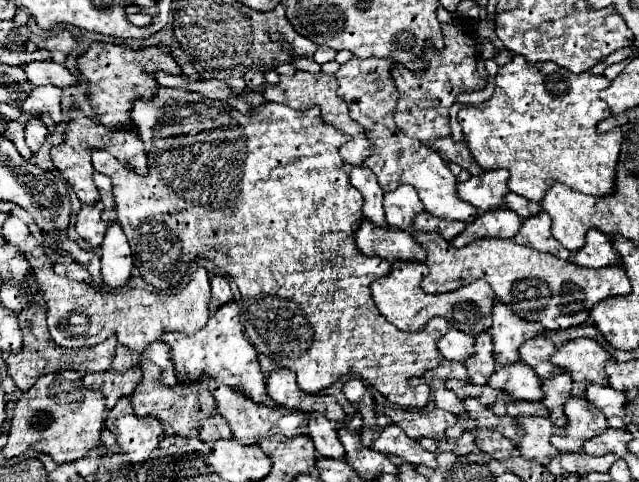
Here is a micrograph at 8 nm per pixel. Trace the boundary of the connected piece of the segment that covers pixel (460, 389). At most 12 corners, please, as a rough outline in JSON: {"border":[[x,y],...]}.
{"border":[[460,380],[446,386],[458,398],[492,400],[498,394],[490,386],[474,386]]}

